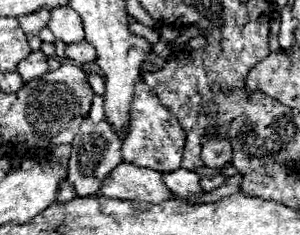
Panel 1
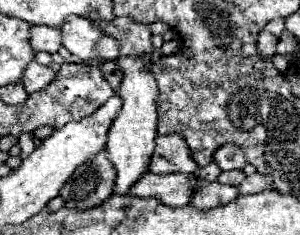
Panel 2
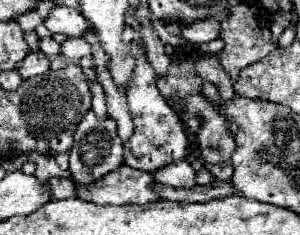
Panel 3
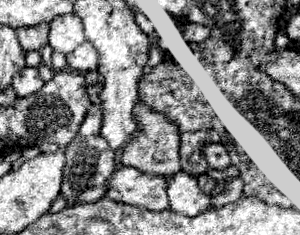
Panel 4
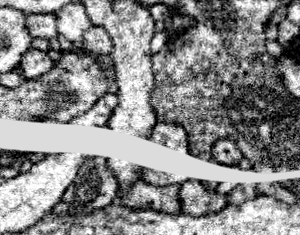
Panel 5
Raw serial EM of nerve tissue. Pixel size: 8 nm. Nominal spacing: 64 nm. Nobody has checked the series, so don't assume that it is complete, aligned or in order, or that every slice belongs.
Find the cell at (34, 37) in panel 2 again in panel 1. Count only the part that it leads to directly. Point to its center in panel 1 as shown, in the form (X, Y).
(31, 24)

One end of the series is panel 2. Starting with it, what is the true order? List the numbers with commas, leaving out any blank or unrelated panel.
2, 5, 4, 1, 3

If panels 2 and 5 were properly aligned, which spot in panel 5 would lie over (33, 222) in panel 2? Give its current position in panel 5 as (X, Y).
(33, 230)

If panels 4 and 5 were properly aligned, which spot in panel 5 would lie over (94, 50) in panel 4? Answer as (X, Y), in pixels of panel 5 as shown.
(98, 35)

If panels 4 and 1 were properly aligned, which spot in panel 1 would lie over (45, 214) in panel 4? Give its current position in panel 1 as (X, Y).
(51, 206)

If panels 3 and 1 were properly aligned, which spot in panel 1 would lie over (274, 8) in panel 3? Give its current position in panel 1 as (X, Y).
(273, 7)

